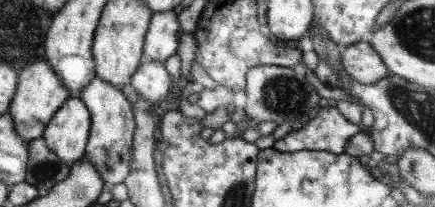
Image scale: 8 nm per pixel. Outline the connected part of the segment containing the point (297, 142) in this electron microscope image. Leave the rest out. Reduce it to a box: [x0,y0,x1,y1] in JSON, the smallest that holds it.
[271,104,361,154]

